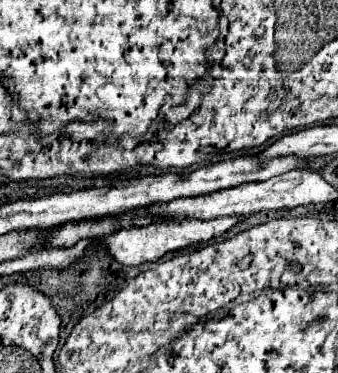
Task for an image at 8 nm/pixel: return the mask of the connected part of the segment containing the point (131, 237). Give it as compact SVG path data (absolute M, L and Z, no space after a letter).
M226 216L226 218L214 218L214 220L184 220L180 224L176 222L158 222L158 224L150 224L146 228L130 228L130 230L118 230L110 236L102 238L102 244L108 248L110 256L114 260L118 260L124 266L138 266L144 262L154 262L158 258L162 258L166 252L178 250L178 248L186 248L198 242L206 242L214 236L224 234L226 230L230 230L242 216Z

